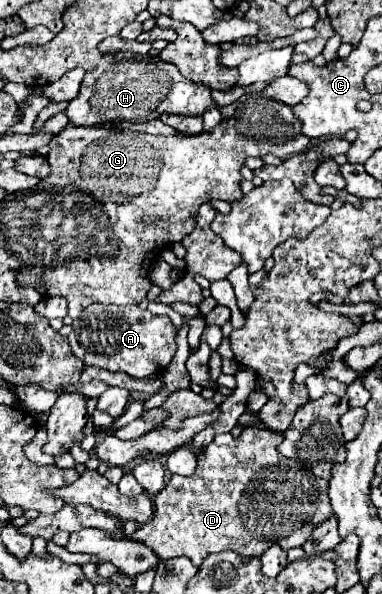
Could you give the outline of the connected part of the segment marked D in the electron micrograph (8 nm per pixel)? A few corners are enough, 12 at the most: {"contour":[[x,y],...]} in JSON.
{"contour":[[245,426],[173,474],[133,540],[159,560],[305,544],[327,480]]}

